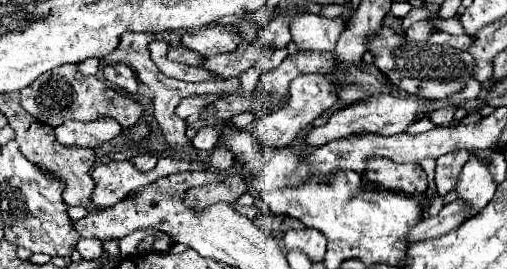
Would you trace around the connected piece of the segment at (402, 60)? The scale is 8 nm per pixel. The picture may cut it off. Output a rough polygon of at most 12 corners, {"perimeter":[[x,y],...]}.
{"perimeter":[[391,27],[369,51],[393,85],[445,99],[475,71],[469,51],[413,43]]}

